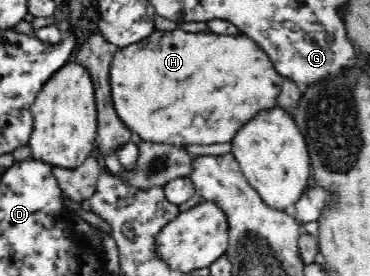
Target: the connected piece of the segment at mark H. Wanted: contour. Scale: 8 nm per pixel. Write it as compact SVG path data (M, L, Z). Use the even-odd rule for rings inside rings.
M185 30L155 31L140 42L121 47L113 56L110 78L113 107L125 126L131 132L137 132L145 142L153 140L153 143L178 147L187 145L187 142L201 142L203 146L231 142L249 118L277 104L275 100L285 79L275 70L266 52L245 34L193 34Z

